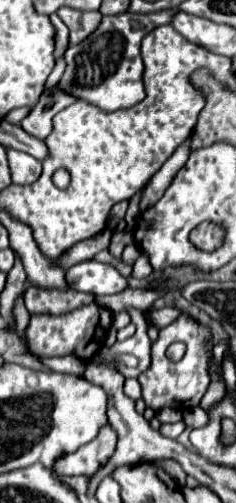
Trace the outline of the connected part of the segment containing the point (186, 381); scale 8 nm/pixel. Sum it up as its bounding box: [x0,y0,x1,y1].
[139,316,209,412]

